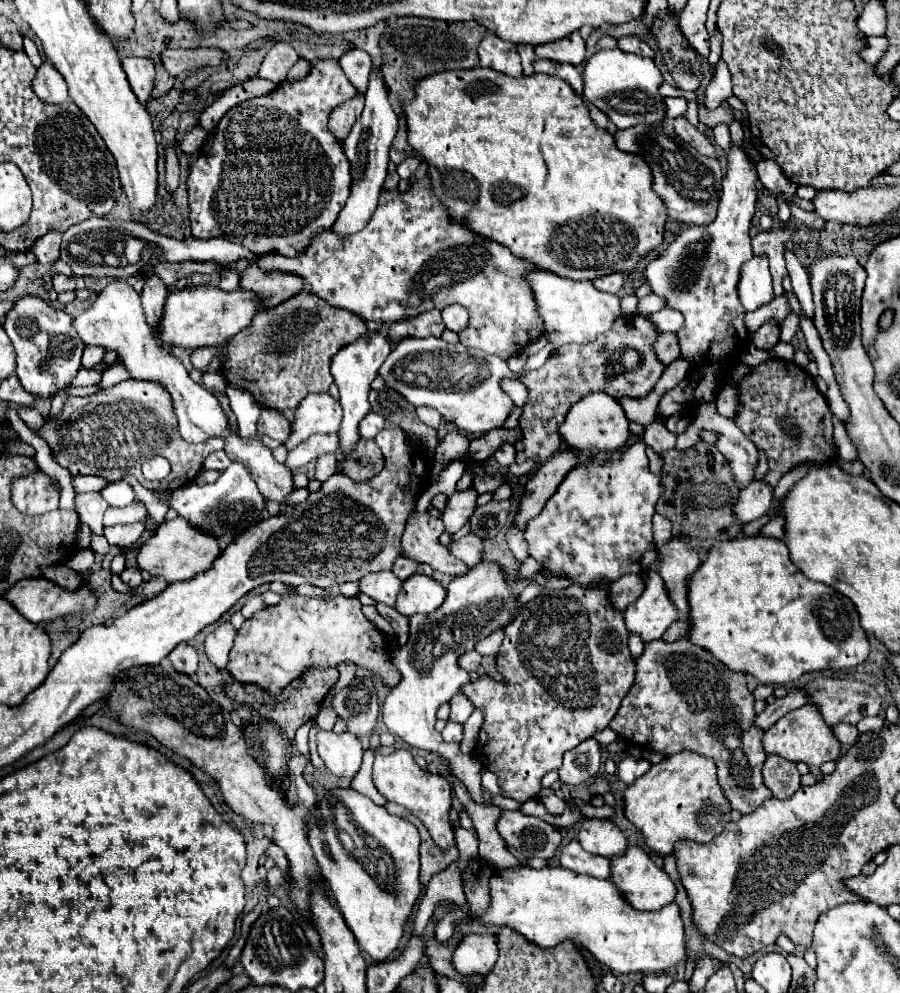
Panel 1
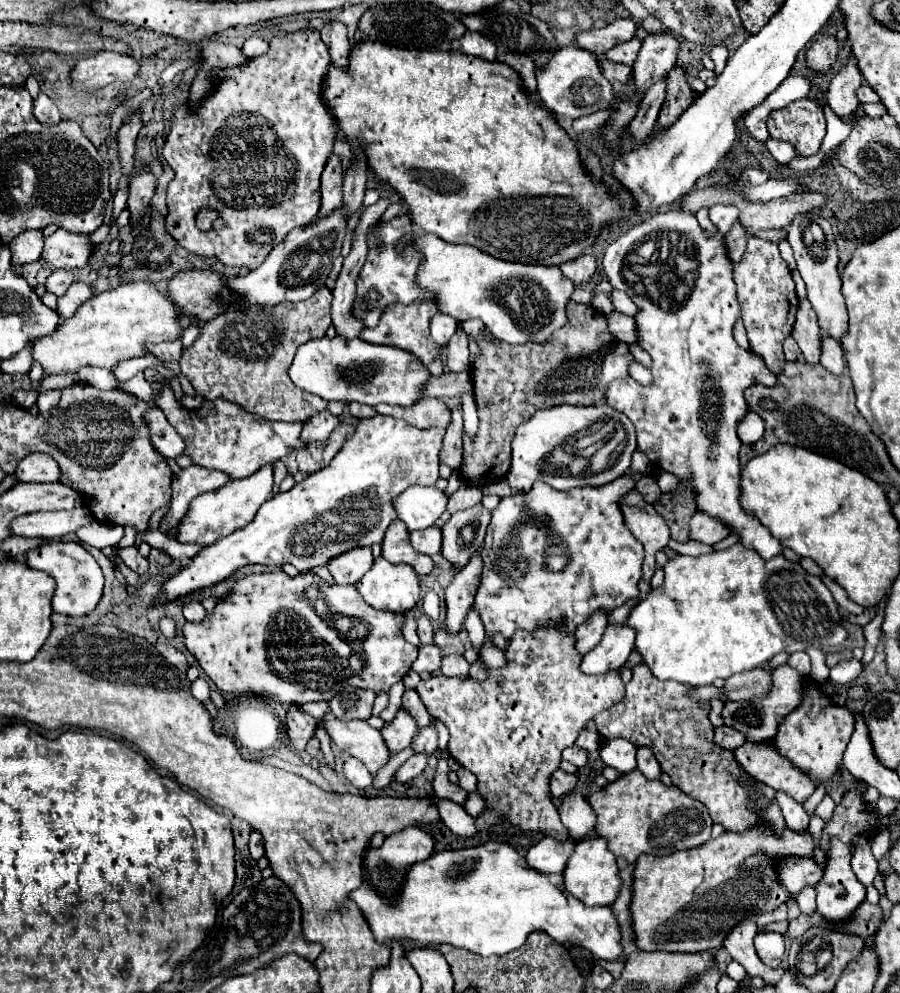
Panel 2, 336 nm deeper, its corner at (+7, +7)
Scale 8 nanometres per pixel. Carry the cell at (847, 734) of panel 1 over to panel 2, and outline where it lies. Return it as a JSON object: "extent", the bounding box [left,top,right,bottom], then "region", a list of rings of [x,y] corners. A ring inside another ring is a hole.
{"extent":[723,664,801,742],"region":[[[785,664],[779,666],[777,670],[773,670],[773,688],[771,688],[771,692],[767,696],[725,704],[725,708],[723,708],[725,724],[739,730],[751,742],[773,740],[781,720],[785,720],[785,716],[789,712],[793,712],[793,708],[797,708],[797,704],[801,702],[801,684],[797,680],[801,680],[801,676],[793,668],[789,668]]]}

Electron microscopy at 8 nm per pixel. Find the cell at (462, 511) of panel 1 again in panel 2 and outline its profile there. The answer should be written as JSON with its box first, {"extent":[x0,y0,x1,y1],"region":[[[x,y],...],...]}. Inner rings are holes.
{"extent":[393,486,447,532],"region":[[[413,486],[397,496],[393,504],[399,520],[403,520],[413,532],[435,524],[447,508],[447,496],[435,486]]]}

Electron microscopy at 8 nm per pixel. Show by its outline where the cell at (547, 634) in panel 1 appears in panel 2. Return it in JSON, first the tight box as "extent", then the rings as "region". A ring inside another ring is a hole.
{"extent":[417,628,625,840],"region":[[[537,628],[537,632],[515,632],[505,650],[507,664],[503,668],[487,670],[485,680],[471,676],[433,676],[417,684],[417,692],[433,714],[443,722],[451,734],[449,754],[459,766],[477,776],[477,792],[487,800],[487,810],[477,820],[477,830],[489,828],[499,818],[523,830],[543,830],[547,836],[567,840],[567,830],[559,820],[557,808],[549,796],[549,776],[559,768],[563,748],[575,744],[579,732],[599,712],[621,702],[625,684],[617,670],[601,676],[585,676],[581,672],[583,656],[575,648],[575,634],[565,628]]]}

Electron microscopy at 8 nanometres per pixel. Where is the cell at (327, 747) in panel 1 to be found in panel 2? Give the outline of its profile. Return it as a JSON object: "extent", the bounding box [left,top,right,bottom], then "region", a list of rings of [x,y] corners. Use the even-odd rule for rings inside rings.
{"extent":[343,758,373,788],"region":[[[349,758],[345,760],[343,764],[343,772],[345,772],[345,778],[355,786],[355,788],[369,788],[373,778],[369,774],[369,770],[363,766],[363,762],[359,762],[357,758]]]}

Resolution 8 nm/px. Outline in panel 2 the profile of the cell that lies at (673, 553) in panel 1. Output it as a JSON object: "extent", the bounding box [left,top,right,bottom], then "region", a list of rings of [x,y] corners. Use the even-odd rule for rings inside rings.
{"extent":[621,490,671,580],"region":[[[631,490],[621,500],[621,510],[627,528],[645,548],[643,578],[651,580],[655,572],[655,554],[667,546],[667,542],[671,540],[671,532],[665,520],[653,508],[653,504],[647,504],[637,490]]]}

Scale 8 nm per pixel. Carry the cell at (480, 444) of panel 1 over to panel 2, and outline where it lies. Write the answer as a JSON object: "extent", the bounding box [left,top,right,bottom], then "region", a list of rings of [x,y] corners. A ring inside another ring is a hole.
{"extent":[441,408,463,470],"region":[[[461,408],[451,410],[451,424],[445,432],[443,438],[443,448],[441,448],[441,462],[457,470],[461,466],[461,456],[463,456],[463,418],[461,418]]]}

